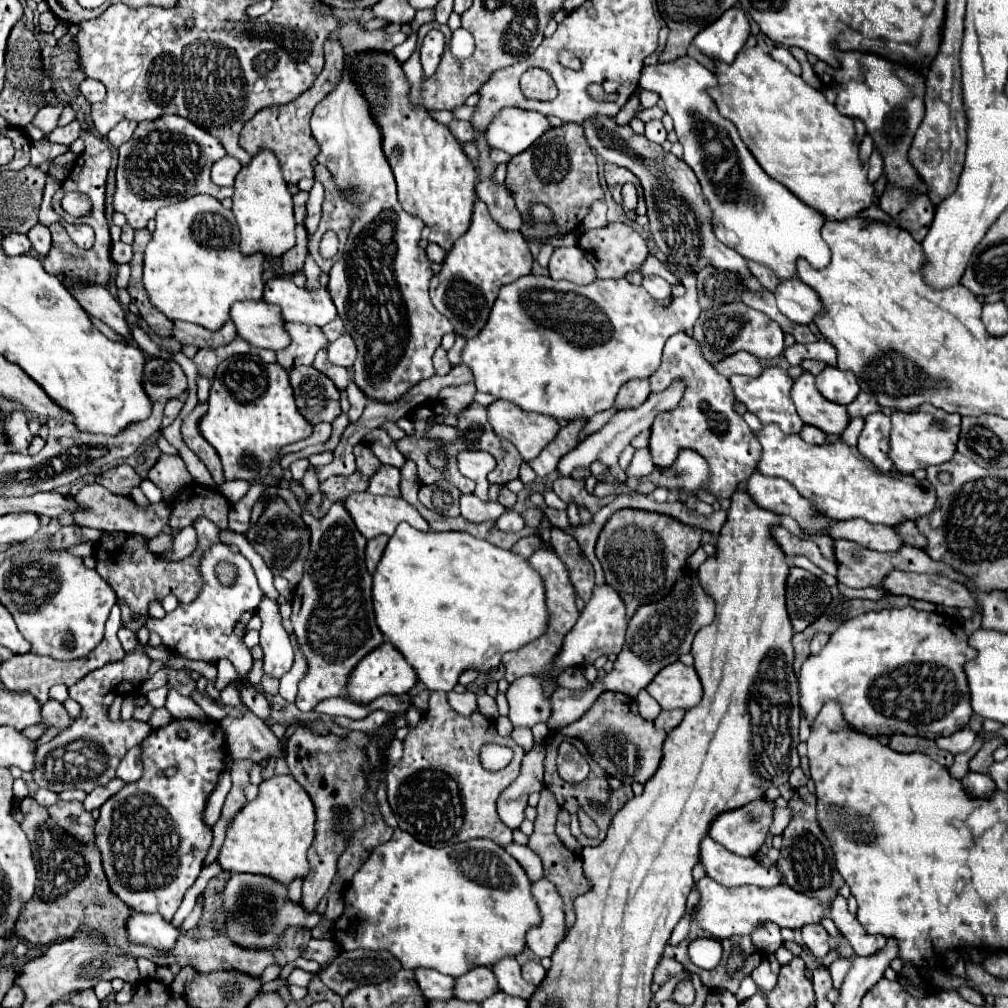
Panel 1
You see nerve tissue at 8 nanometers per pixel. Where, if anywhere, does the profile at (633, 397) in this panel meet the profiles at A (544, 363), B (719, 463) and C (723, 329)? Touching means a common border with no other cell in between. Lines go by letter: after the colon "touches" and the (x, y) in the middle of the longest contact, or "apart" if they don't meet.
A: touches (626, 383)
B: touches (649, 386)
C: apart

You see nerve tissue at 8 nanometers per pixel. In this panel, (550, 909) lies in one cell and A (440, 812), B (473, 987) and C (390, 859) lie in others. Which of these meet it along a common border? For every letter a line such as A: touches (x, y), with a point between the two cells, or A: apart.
A: apart
B: apart
C: touches (539, 911)

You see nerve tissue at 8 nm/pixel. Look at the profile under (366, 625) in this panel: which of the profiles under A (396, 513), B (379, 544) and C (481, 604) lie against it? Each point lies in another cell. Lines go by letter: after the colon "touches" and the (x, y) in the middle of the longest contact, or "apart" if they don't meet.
A: touches (354, 522)
B: touches (364, 560)
C: touches (374, 611)

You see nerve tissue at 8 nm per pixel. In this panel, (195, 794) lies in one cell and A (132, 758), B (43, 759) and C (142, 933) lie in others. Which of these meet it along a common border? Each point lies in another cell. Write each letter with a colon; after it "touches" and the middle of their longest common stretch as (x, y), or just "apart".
A: touches (142, 767)
B: touches (146, 737)
C: touches (152, 913)

